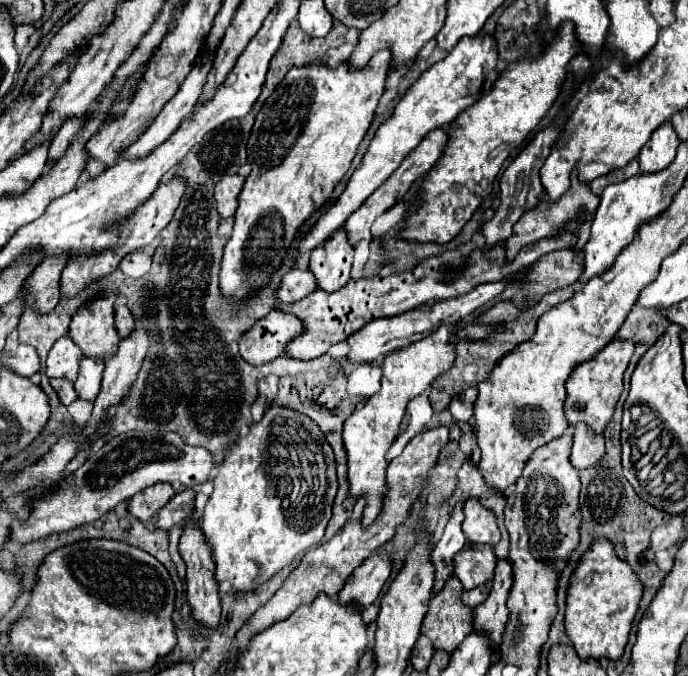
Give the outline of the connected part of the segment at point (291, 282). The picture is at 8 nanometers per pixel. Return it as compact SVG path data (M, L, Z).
M292 268L280 282L278 290L274 292L278 302L296 302L302 296L308 296L310 292L316 290L316 280L310 272Z

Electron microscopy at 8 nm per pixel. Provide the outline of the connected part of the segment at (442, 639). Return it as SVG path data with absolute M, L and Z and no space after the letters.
M450 576L450 580L444 584L444 588L430 600L430 612L428 612L428 616L424 618L424 622L422 622L422 632L432 640L432 644L434 644L436 650L454 652L454 648L472 632L472 610L462 604L462 600L460 600L462 592L464 592L464 588L462 588L460 580L456 580L456 576Z

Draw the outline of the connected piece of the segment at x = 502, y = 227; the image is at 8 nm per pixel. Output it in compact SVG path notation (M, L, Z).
M548 126L546 130L538 132L536 138L522 150L522 154L504 170L502 182L500 182L500 188L502 188L500 200L502 200L502 204L500 204L500 208L496 210L494 218L488 220L488 222L482 226L482 234L486 236L486 248L492 248L496 242L504 242L504 240L512 234L512 226L518 222L518 218L520 218L526 210L534 208L534 206L540 202L538 196L540 196L544 190L542 190L542 184L540 184L538 172L540 172L544 160L548 158L548 152L550 152L552 144L556 142L556 136L558 136L558 134L560 134L560 130L554 128L554 126Z

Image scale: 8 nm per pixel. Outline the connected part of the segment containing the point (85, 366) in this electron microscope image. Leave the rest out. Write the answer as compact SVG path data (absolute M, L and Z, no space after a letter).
M82 356L78 380L74 382L76 392L78 392L78 396L80 396L82 400L94 402L94 398L96 398L98 392L100 392L102 372L104 372L104 360L102 360L102 358Z

